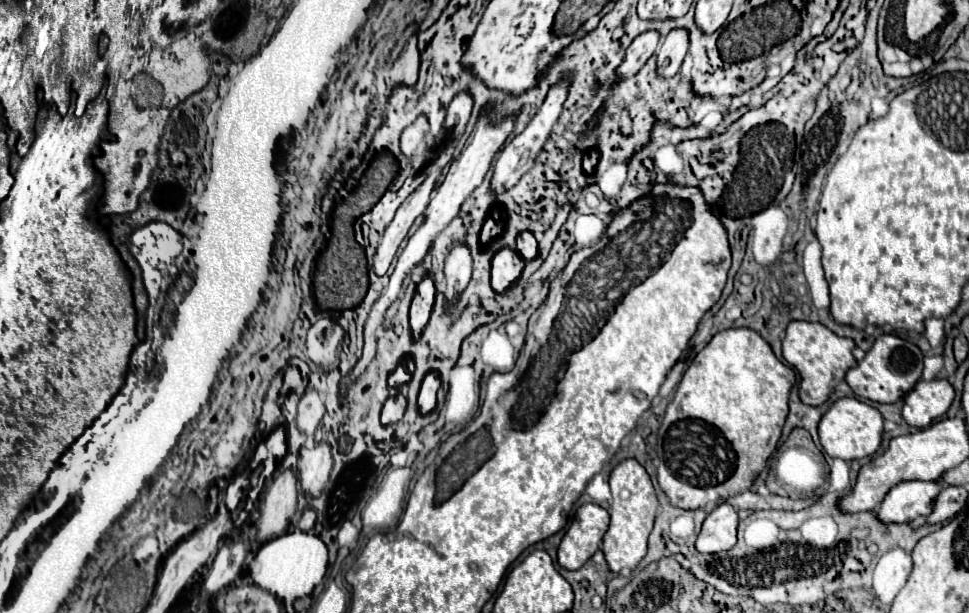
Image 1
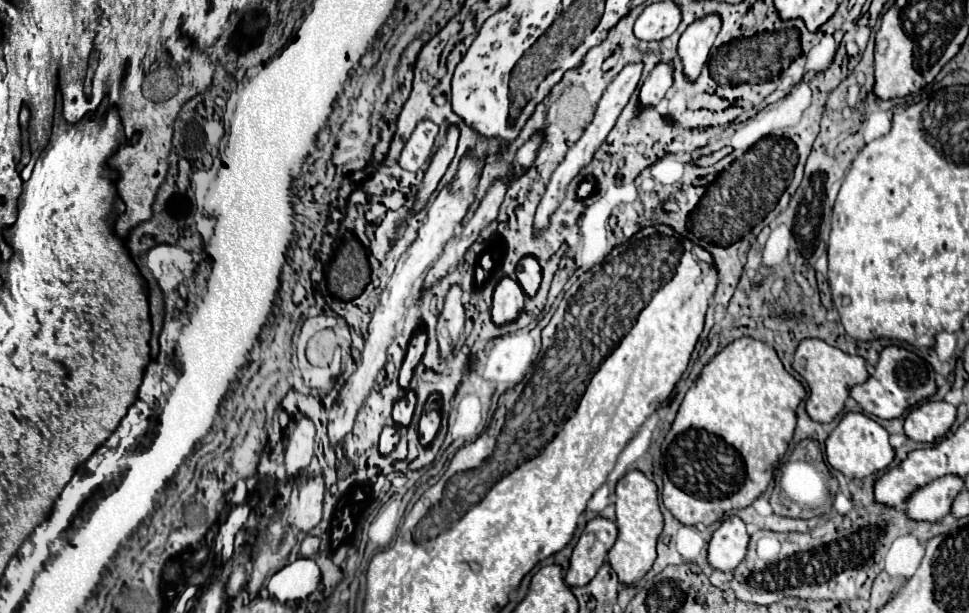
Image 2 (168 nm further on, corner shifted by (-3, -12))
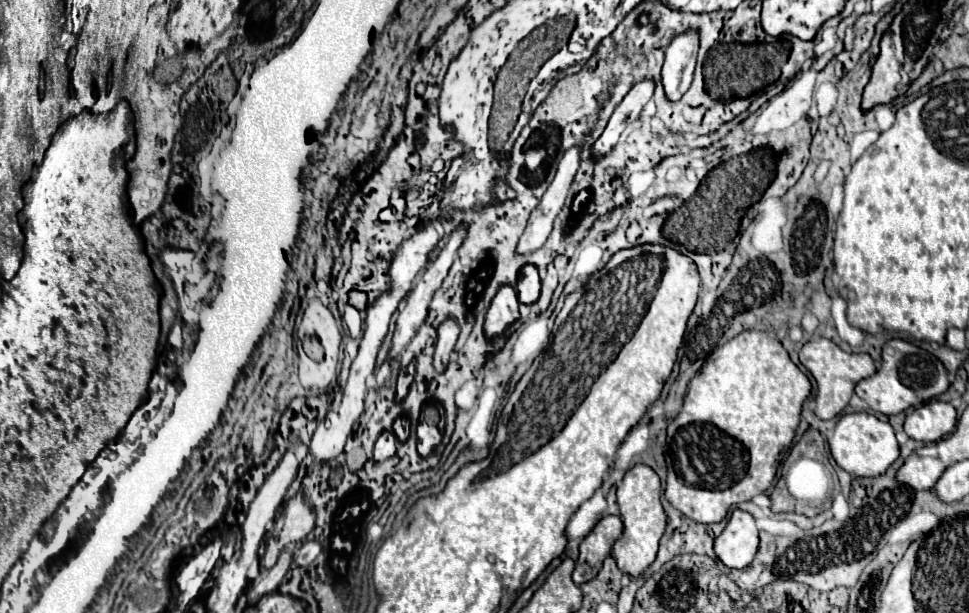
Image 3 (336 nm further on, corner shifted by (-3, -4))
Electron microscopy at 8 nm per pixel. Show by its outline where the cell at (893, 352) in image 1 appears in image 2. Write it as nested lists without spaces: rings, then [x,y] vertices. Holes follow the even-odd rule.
[[[890,345],[880,353],[880,361],[876,365],[874,375],[866,383],[854,385],[850,389],[850,397],[856,399],[856,403],[862,407],[864,413],[876,415],[880,419],[896,419],[904,415],[906,409],[914,407],[916,403],[932,397],[936,393],[936,381],[934,381],[934,369],[928,361],[920,359],[916,353]]]

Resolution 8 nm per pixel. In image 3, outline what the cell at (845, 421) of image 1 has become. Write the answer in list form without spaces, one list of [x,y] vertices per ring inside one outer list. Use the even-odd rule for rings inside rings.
[[[846,413],[834,427],[834,435],[828,439],[834,461],[854,477],[878,477],[900,455],[898,441],[890,423],[876,419],[870,413]]]

